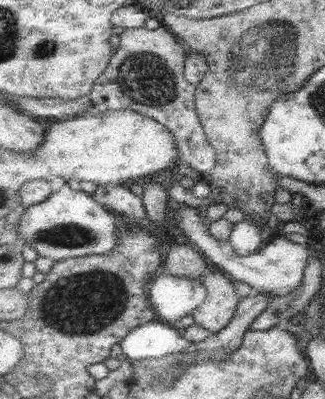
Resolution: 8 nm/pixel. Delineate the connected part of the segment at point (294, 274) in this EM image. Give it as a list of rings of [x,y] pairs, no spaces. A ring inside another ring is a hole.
[[[185,206],[175,212],[174,219],[189,241],[198,246],[213,265],[229,273],[235,280],[252,285],[259,293],[285,297],[302,284],[309,258],[307,245],[293,243],[283,235],[274,236],[259,252],[242,256],[234,250],[230,241],[224,242],[211,235],[210,223],[199,213],[199,209]]]

